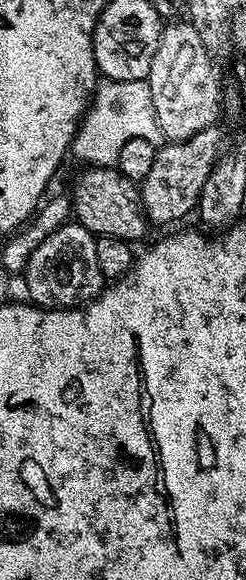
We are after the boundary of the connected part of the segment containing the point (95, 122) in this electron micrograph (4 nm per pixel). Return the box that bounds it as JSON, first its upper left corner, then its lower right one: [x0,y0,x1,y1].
[72,78,164,167]

